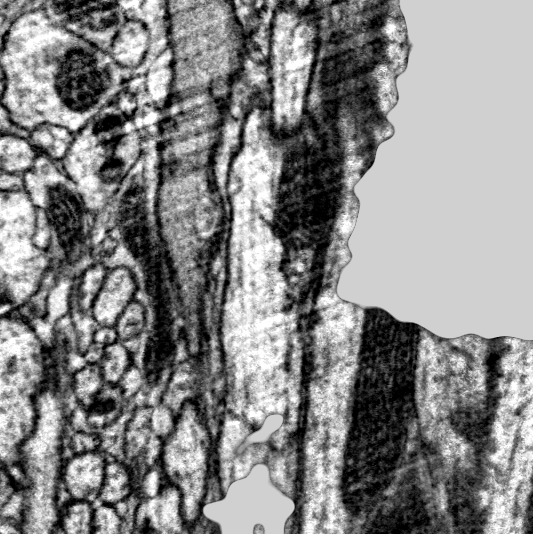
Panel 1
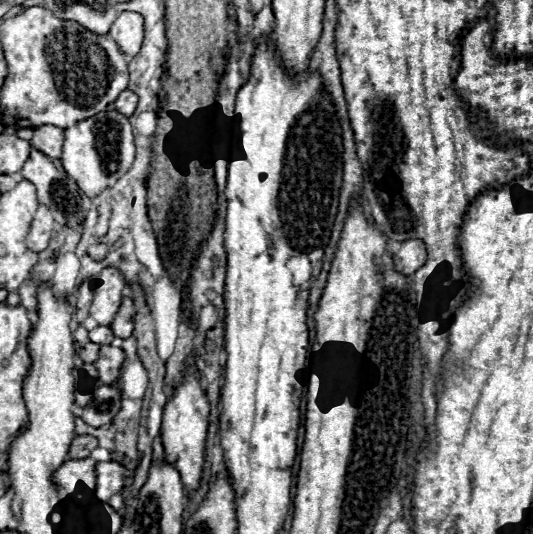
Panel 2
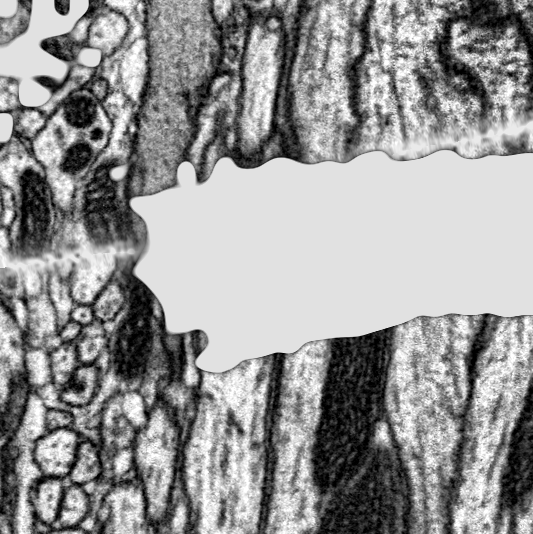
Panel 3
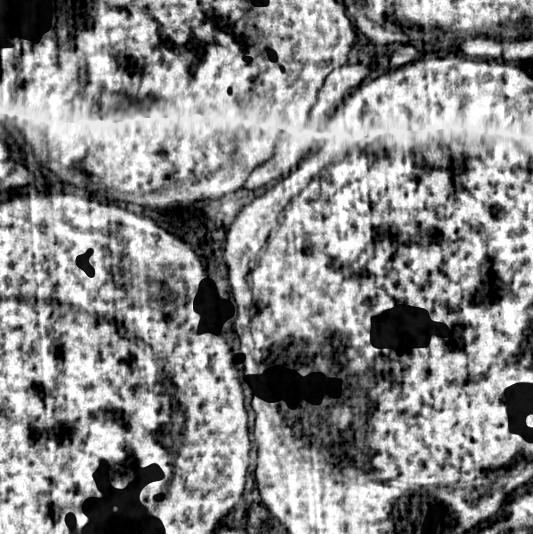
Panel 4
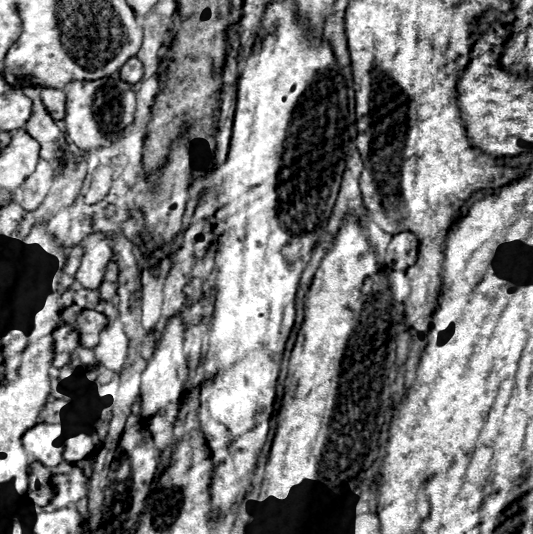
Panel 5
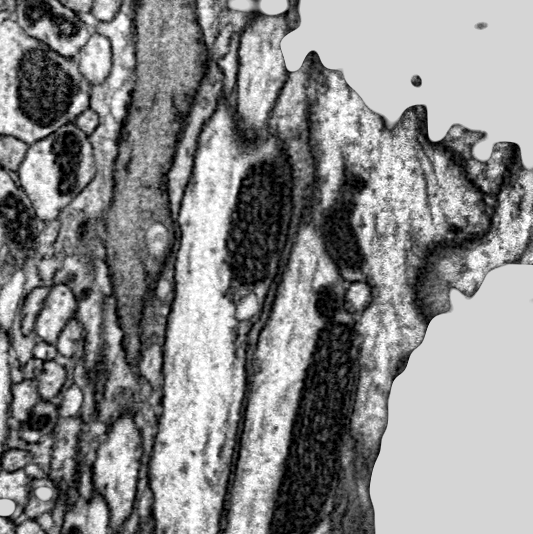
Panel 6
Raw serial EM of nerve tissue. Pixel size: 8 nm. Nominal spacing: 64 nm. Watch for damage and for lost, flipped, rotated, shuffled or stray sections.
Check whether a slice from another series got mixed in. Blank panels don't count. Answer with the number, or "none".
4

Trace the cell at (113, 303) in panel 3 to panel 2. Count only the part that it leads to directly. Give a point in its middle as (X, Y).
(123, 326)

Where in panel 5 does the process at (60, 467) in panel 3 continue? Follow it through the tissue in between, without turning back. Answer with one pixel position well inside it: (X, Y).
(44, 442)

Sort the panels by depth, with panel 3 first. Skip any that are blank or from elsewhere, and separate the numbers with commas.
3, 1, 6, 2, 5

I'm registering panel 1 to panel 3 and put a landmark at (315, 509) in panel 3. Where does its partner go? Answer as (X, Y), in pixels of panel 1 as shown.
(349, 518)

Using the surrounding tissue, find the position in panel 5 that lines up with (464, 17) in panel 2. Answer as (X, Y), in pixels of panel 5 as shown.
(478, 18)

